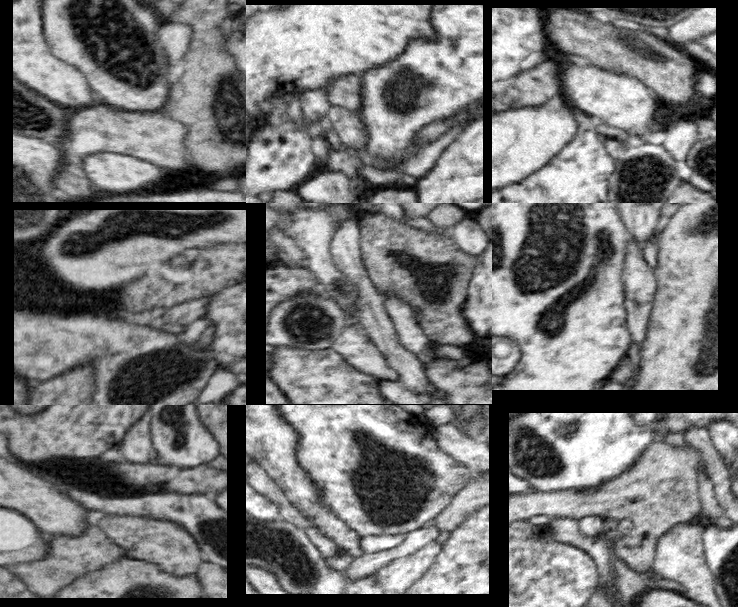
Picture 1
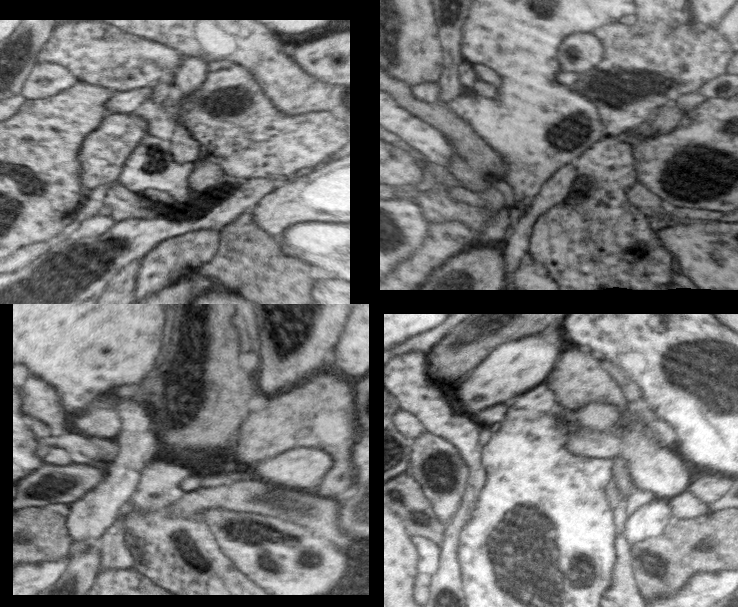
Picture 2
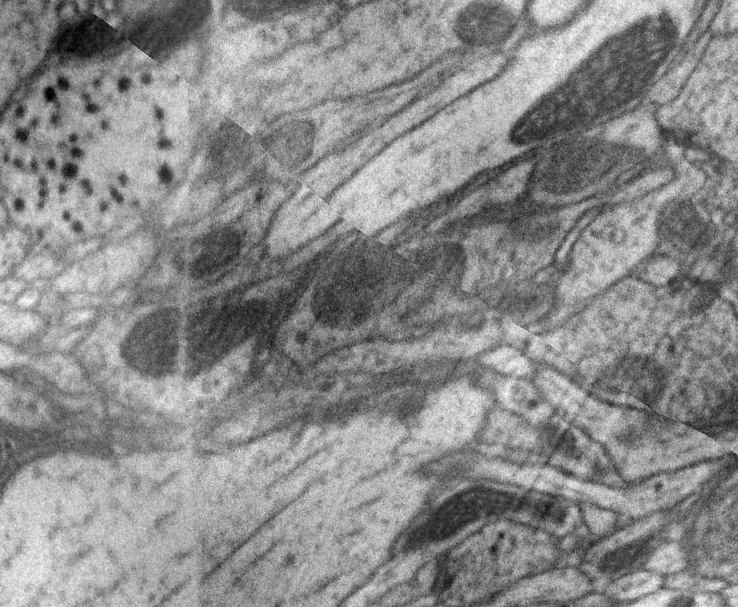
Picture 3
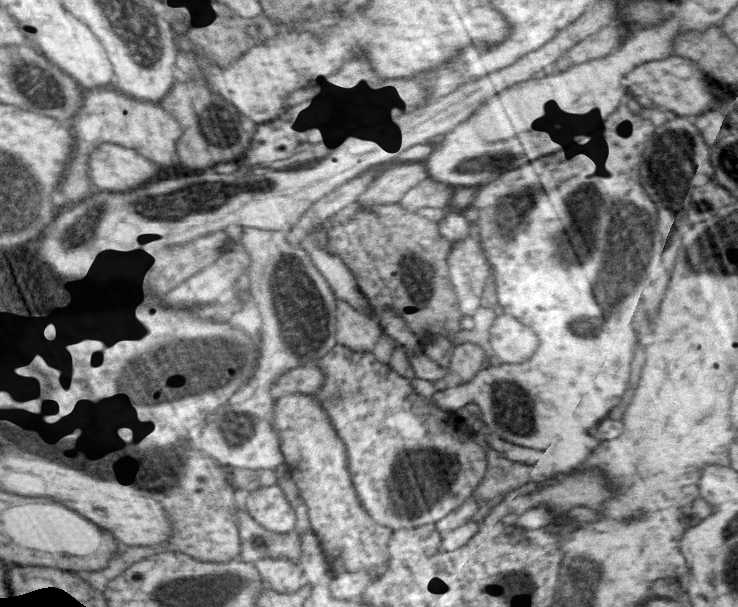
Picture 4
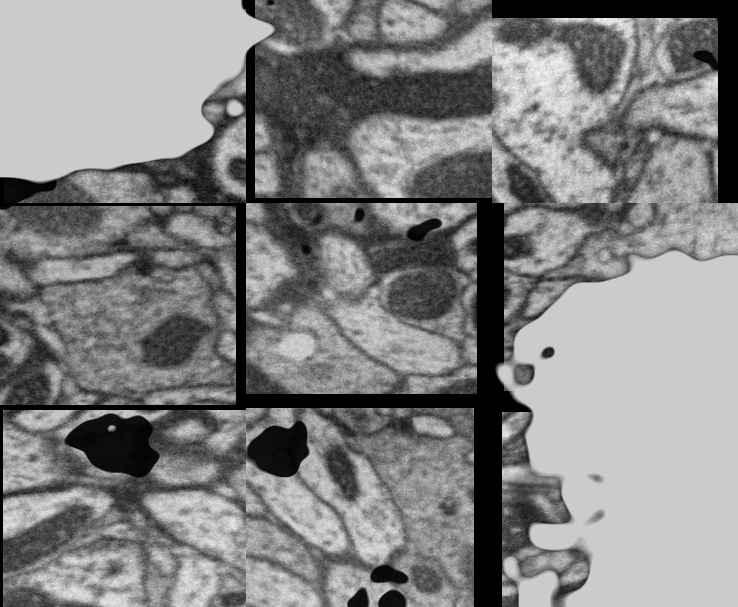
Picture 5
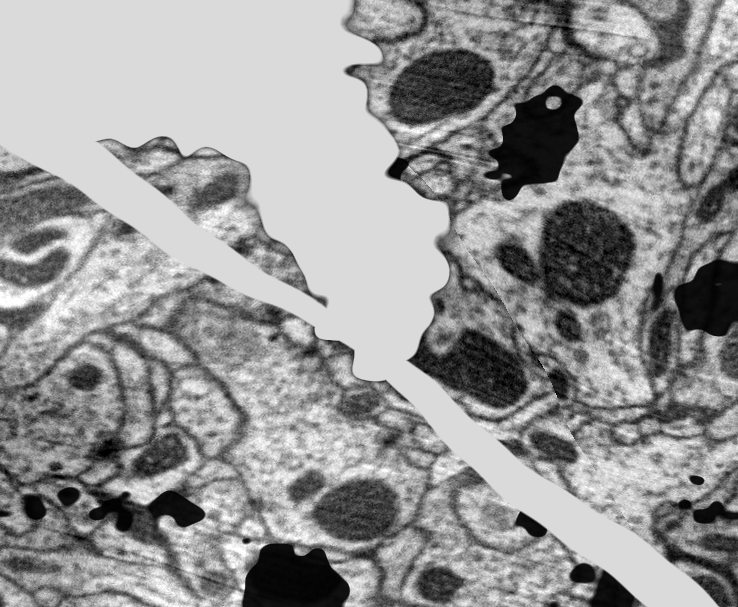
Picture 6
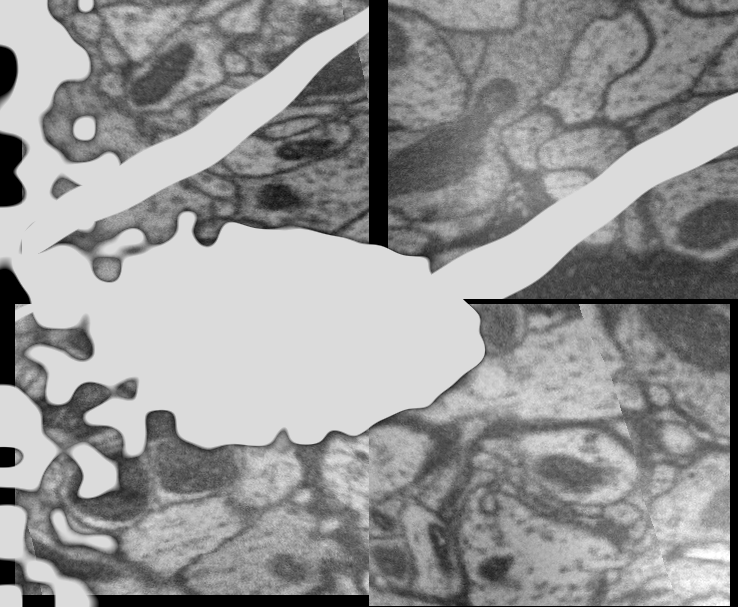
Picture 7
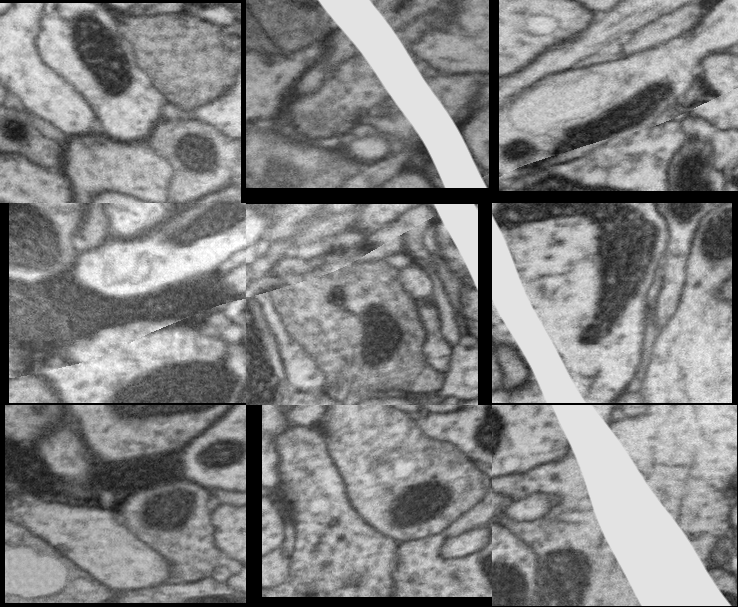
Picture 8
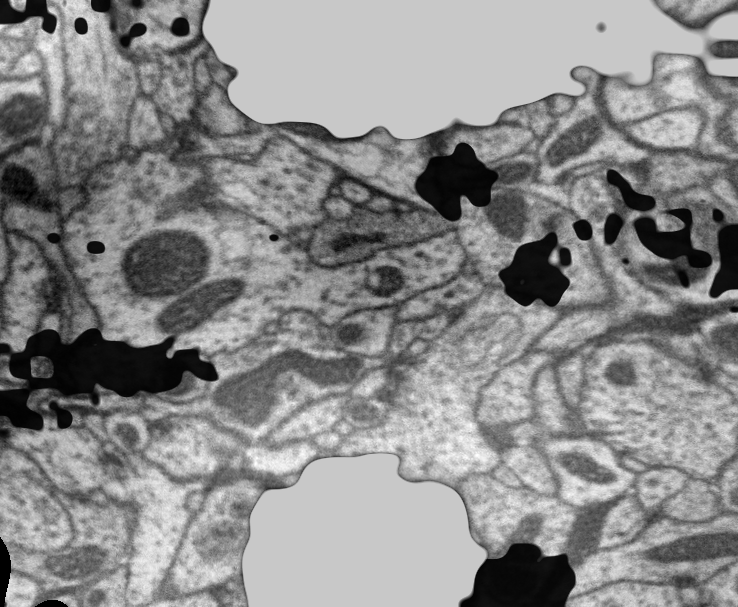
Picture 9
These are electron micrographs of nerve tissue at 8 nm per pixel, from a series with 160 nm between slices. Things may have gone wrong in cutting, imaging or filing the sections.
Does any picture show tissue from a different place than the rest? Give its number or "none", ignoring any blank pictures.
3

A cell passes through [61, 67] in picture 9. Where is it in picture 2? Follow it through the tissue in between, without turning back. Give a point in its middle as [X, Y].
[433, 462]

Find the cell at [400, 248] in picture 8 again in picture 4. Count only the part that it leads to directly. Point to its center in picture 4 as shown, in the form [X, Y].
[426, 194]

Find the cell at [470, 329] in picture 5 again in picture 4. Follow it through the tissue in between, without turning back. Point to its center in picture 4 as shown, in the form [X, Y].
[267, 505]

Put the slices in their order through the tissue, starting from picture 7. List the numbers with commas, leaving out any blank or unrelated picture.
7, 5, 8, 4, 1, 2, 6, 9

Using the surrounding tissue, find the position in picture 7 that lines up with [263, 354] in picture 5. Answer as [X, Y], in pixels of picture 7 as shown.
[365, 557]

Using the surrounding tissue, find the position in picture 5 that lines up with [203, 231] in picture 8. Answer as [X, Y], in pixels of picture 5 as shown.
[465, 34]

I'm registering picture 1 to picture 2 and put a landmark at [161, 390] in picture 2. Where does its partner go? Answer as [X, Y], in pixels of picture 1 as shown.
[243, 77]

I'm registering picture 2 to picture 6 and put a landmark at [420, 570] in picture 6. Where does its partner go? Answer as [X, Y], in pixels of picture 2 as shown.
[652, 234]

